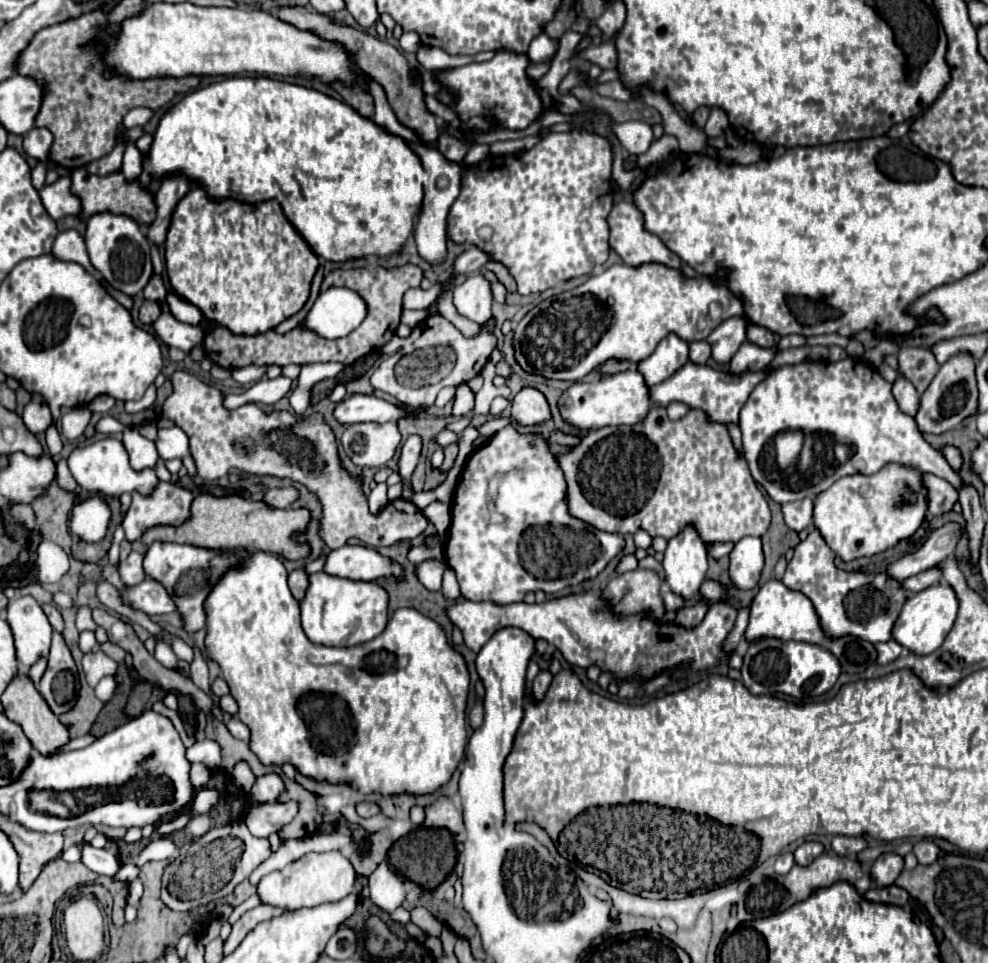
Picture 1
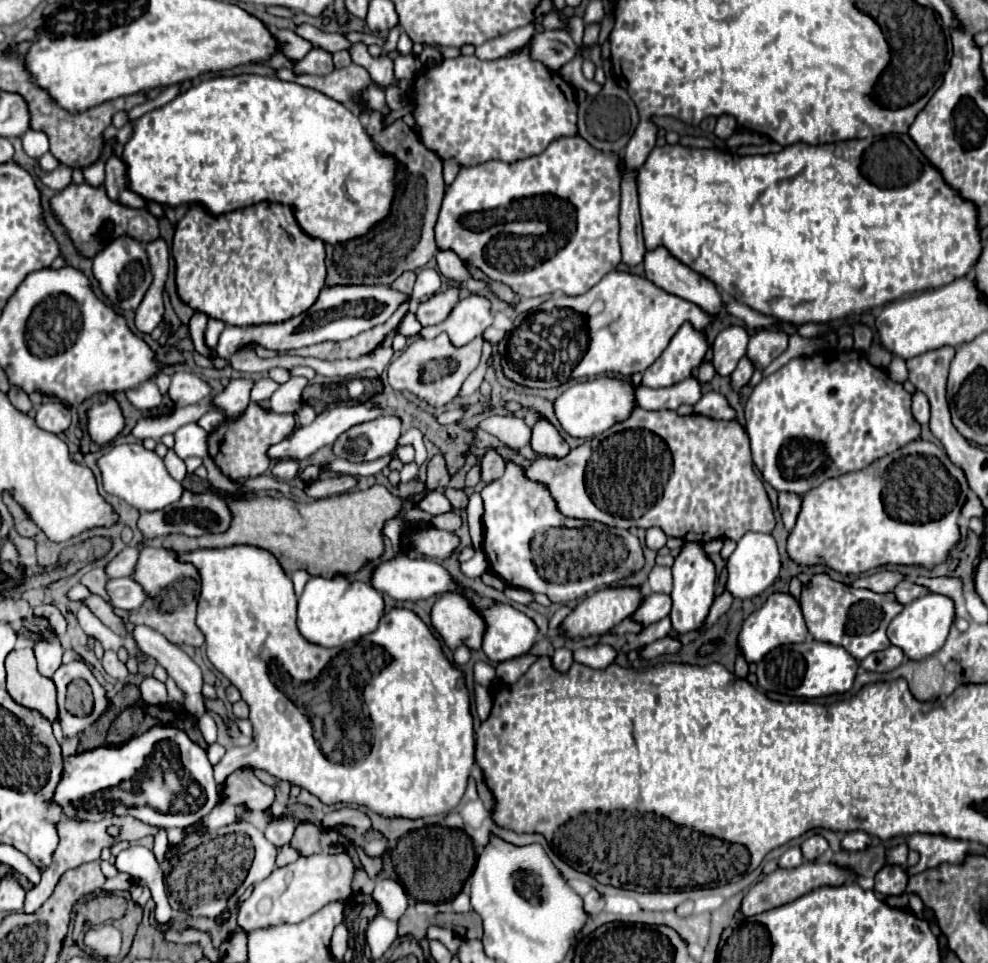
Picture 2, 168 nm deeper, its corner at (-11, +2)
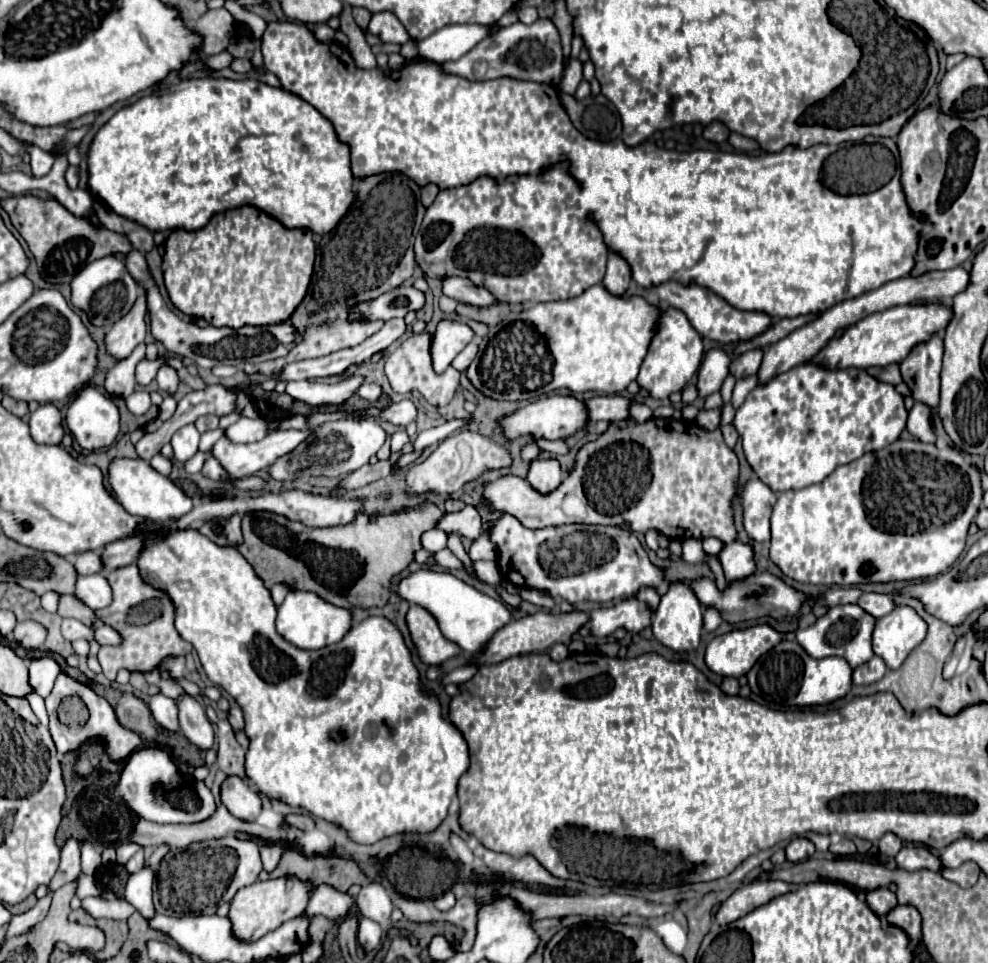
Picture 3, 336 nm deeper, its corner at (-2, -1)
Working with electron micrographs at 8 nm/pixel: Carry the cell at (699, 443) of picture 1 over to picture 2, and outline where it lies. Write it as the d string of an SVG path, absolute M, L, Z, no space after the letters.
M635 408L629 414L629 420L623 420L621 424L615 424L613 428L609 428L607 432L595 436L593 440L587 440L585 444L577 446L575 450L569 452L569 456L555 460L555 458L537 458L527 470L525 476L529 476L529 480L545 484L545 488L549 490L549 494L553 496L553 500L557 500L557 510L567 516L567 518L581 518L581 520L595 520L607 526L615 526L615 528L661 528L667 536L675 536L681 538L683 542L697 542L697 544L705 544L711 542L715 538L731 538L731 540L739 540L745 532L771 532L775 526L775 518L773 518L773 510L767 498L767 492L763 488L763 482L755 476L753 472L753 460L751 460L751 450L749 450L749 438L747 432L739 426L737 420L713 420L701 414L691 414L691 416L679 416L673 410L659 410L659 412L647 412L643 408Z

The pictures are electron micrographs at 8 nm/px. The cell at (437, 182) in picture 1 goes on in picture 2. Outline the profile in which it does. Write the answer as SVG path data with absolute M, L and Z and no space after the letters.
M447 250L447 252L437 252L437 266L439 266L439 272L441 272L445 278L449 278L449 280L453 280L453 282L457 282L457 284L463 284L463 282L467 282L467 280L471 278L467 266L465 266L465 264L461 262L461 258L459 258L455 252L451 252L451 250Z

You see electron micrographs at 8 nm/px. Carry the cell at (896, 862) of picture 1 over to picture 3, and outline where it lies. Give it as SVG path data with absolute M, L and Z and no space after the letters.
M886 887L866 891L866 903L872 907L872 911L876 915L886 915L890 909L894 909L898 905L896 895Z

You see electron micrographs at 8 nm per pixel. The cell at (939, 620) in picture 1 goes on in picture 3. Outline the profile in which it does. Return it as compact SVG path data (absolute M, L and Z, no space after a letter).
M902 605L876 621L872 647L890 669L898 669L908 653L924 641L926 633L926 621L912 607Z

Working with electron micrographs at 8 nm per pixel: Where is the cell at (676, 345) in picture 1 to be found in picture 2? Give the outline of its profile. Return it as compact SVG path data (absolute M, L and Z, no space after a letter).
M685 322L663 354L643 372L643 386L667 388L689 378L703 362L707 348L705 332L699 332Z

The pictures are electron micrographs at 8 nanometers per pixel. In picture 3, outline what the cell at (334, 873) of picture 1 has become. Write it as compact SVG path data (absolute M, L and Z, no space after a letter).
M296 875L256 881L244 889L240 889L230 903L230 913L228 913L234 935L244 941L256 941L258 937L264 937L266 933L280 927L284 921L290 921L290 919L302 915L310 901L310 895L312 895L312 881L300 879Z

